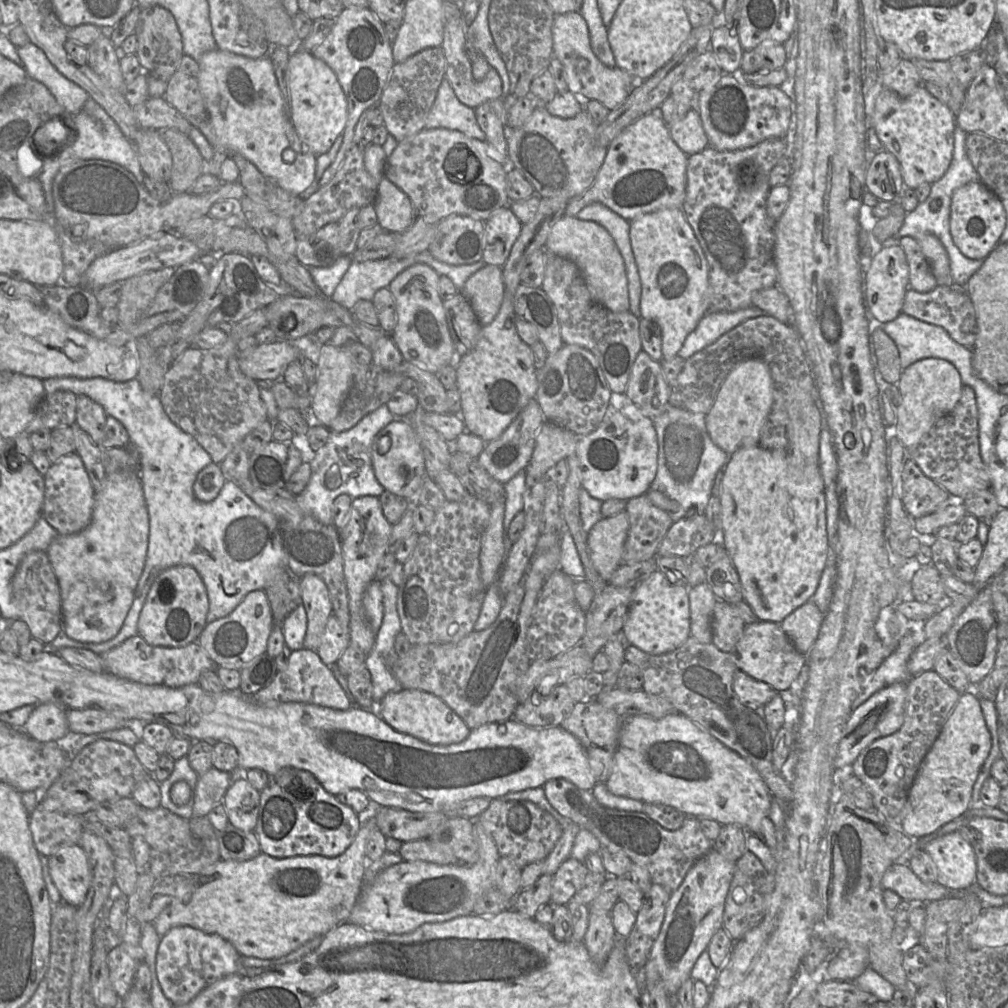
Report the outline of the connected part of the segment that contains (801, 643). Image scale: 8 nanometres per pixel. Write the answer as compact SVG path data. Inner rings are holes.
M812 600L790 613L780 623L795 648L807 655L817 640L824 614Z

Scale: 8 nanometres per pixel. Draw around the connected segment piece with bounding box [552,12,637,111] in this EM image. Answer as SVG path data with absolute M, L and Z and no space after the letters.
M580 12L554 15L552 25L553 56L563 65L568 91L581 94L590 100L597 100L609 111L621 105L637 81L624 70L608 68L594 55L590 46L589 31Z

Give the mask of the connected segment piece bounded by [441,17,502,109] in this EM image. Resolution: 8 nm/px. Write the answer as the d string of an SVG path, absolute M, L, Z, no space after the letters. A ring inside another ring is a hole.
M454 17L446 20L441 48L446 58L444 78L451 84L457 99L465 106L475 109L486 101L499 99L502 93L502 84L499 74L490 65L488 73L482 81L478 82L474 80L471 62L464 51L464 45L466 43L465 31L467 26L469 25L465 23L463 17Z

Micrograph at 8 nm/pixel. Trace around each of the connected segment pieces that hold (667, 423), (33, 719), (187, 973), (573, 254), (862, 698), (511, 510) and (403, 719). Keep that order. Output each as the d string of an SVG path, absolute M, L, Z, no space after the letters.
M667 404L665 406L664 412L657 418L653 419L653 424L655 427L657 442L658 442L658 468L657 468L657 474L655 476L655 479L651 483L646 493L647 497L649 498L649 500L653 505L666 511L671 517L673 522L676 522L681 518L685 517L689 511L691 513L705 514L705 509L708 505L711 496L716 475L719 472L719 470L728 463L728 454L722 449L720 449L718 446L716 446L708 434L706 423L705 423L705 414L692 413L686 410L673 407L670 404Z
M54 703L35 706L21 731L38 742L57 741L70 732L66 709Z
M179 926L161 937L156 955L156 973L162 992L173 1006L192 1001L202 990L242 967L241 955L217 934L207 934L189 926Z
M562 216L550 229L544 251L571 260L592 299L613 312L629 311L628 282L623 259L605 228L592 221Z
M908 632L897 642L893 652L863 683L858 696L852 703L852 711L863 704L877 691L896 684L907 683L913 677L907 670L907 662L917 645L913 635Z
M520 470L513 478L504 484L505 511L503 520L504 562L513 546L508 537L508 530L515 515L523 510L523 493L525 491L526 473Z
M416 689L389 692L377 704L378 714L396 731L409 734L432 745L451 745L464 741L471 729L439 697Z

